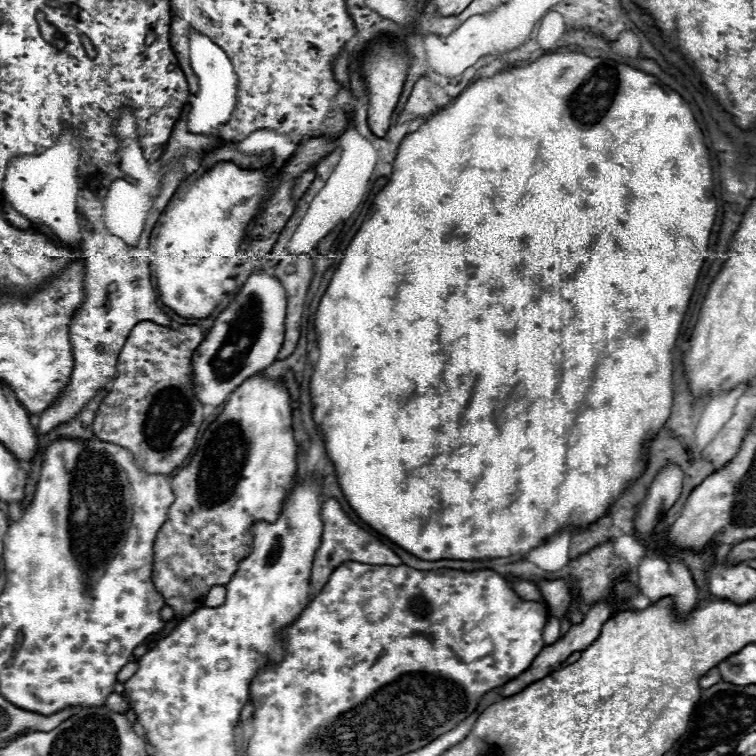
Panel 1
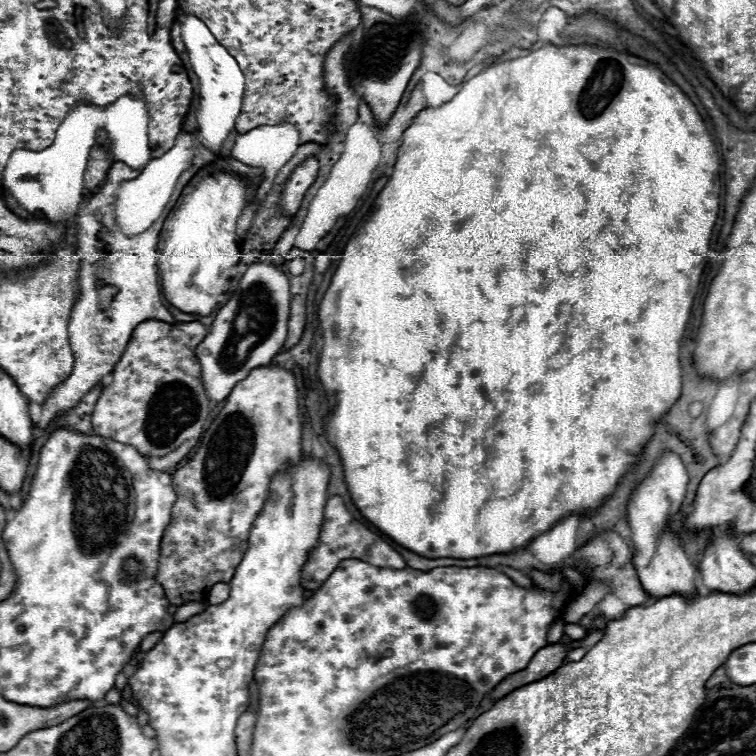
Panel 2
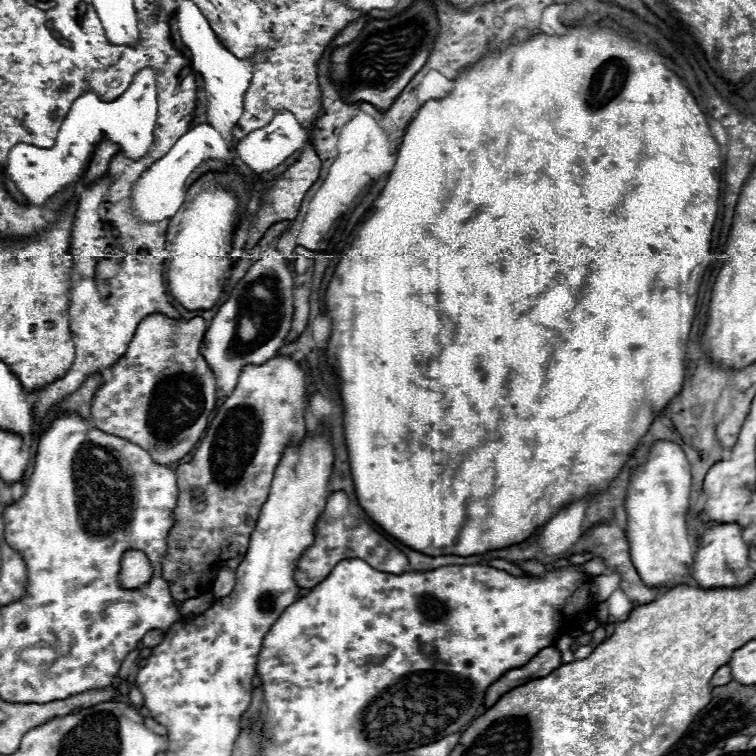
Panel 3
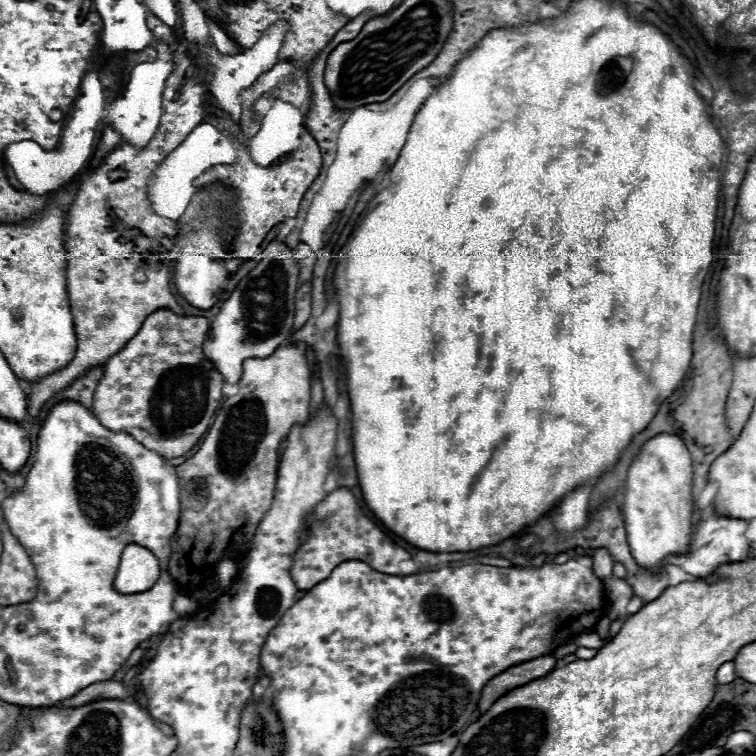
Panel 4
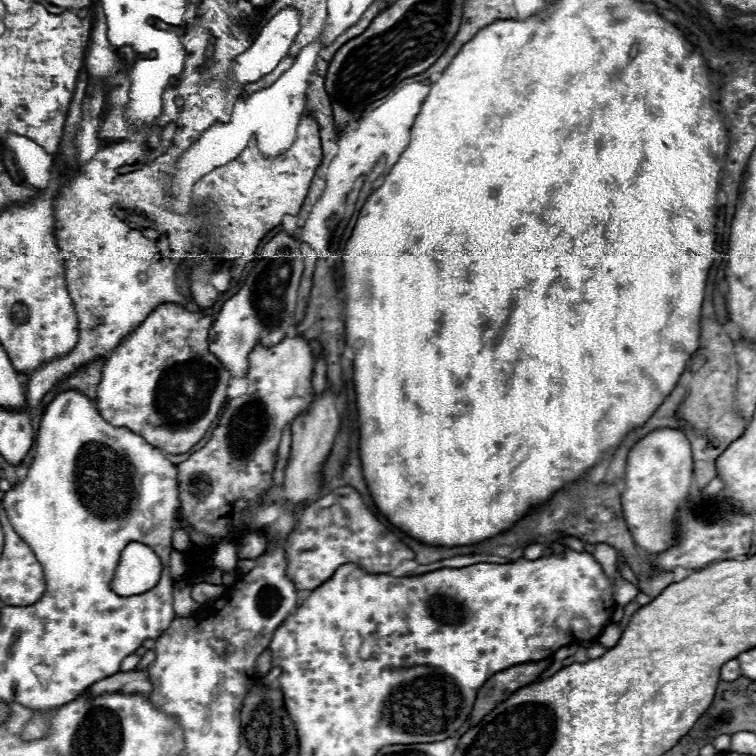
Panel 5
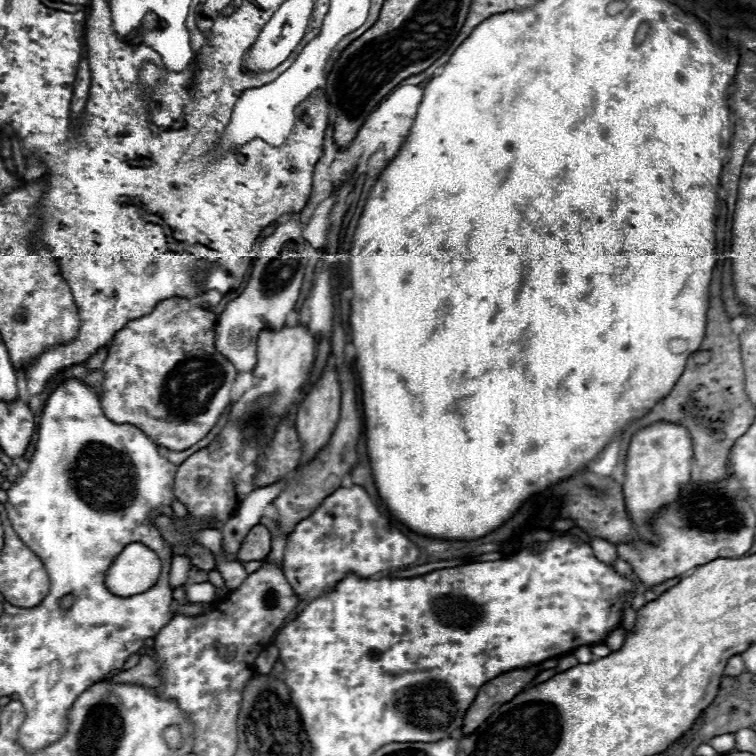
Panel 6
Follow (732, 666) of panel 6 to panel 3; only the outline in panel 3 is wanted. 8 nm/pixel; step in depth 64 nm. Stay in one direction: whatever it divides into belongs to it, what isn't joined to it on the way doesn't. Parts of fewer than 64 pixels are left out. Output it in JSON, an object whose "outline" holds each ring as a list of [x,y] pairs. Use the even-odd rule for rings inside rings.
{"outline":[[[726,664],[726,666],[720,666],[720,668],[716,670],[716,674],[712,676],[710,684],[712,684],[712,686],[720,686],[720,684],[728,684],[730,680],[732,680],[732,676],[730,676],[730,668],[728,668],[728,664]]]}

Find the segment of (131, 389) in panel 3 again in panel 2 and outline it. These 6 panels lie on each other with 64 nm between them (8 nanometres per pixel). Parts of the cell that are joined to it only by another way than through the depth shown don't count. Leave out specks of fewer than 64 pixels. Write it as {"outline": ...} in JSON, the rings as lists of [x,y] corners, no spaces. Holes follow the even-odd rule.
{"outline":[[[160,320],[140,322],[112,372],[112,384],[102,390],[92,412],[98,436],[134,446],[152,470],[174,468],[198,444],[208,418],[210,400],[200,380],[200,362],[194,356],[208,328],[200,322],[166,324]]]}

